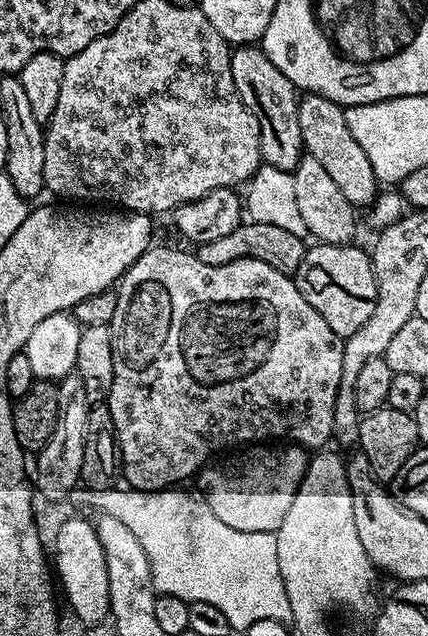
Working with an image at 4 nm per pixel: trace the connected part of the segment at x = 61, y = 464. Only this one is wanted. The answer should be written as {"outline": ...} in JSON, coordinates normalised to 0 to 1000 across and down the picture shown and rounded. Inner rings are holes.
{"outline":[[[175,583],[164,585],[150,597],[133,604],[133,638],[138,662],[114,689],[114,695],[79,719],[77,761],[110,786],[138,786],[173,770],[175,761],[187,759],[189,720],[199,720],[199,695],[208,678],[208,656],[215,637],[203,634],[199,607]],[[91,766],[91,767],[89,767]]]}

